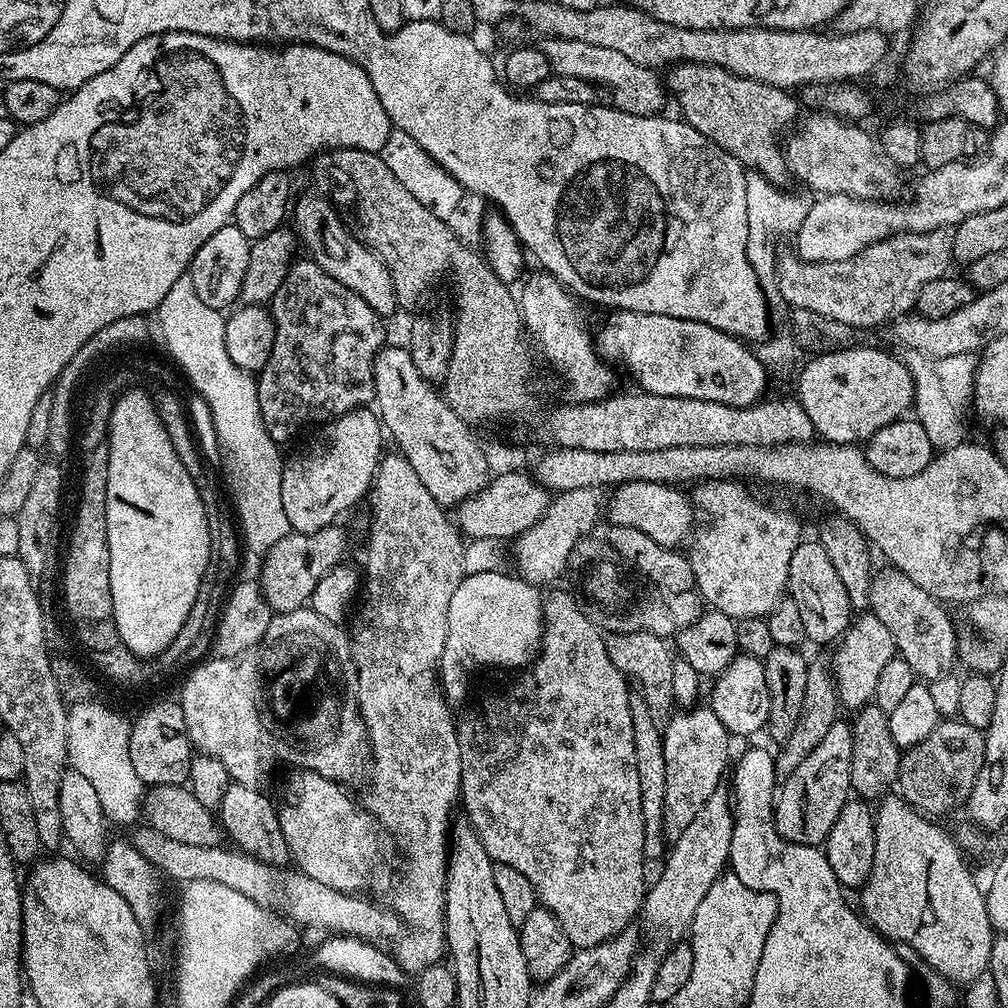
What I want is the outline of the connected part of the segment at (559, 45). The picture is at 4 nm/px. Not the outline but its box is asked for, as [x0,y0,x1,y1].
[542,38,670,116]

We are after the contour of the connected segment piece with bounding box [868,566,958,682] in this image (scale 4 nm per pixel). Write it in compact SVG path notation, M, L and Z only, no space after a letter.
M884 566L881 572L879 569L873 575L868 602L871 615L876 616L878 622L882 622L882 626L886 626L886 630L890 630L896 643L897 653L903 660L910 662L910 670L914 670L916 677L921 681L931 682L937 680L939 676L947 676L953 671L952 663L955 665L958 660L956 650L958 631L956 632L951 618L948 617L947 610L949 611L949 609L941 601L926 594L926 590L922 590L922 586L918 586L918 582L910 582L910 578L906 578L906 574L902 574L897 568Z

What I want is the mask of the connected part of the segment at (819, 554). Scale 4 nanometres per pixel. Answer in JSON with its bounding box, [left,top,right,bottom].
[788,539,854,645]

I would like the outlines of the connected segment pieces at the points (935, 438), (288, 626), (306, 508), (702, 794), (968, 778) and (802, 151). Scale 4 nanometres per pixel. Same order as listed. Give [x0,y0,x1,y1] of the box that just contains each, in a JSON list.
[[900,348,977,451],[178,606,366,788],[282,406,382,532],[662,706,730,842],[898,718,984,818],[786,110,901,200]]

